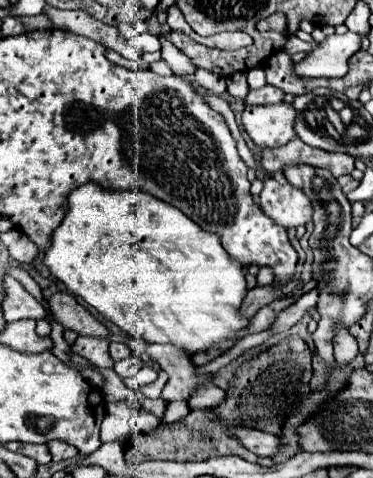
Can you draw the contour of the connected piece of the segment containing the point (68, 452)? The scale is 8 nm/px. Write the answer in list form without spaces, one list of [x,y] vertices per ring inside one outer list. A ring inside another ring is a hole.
[[[51,440],[49,444],[49,452],[53,456],[53,462],[61,462],[61,460],[67,460],[67,458],[73,458],[79,454],[79,450],[67,442],[61,442],[61,440]]]

